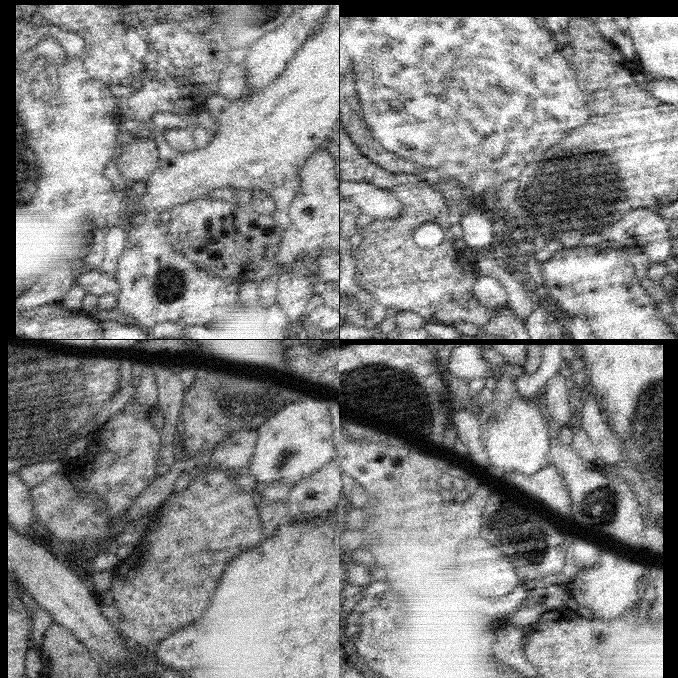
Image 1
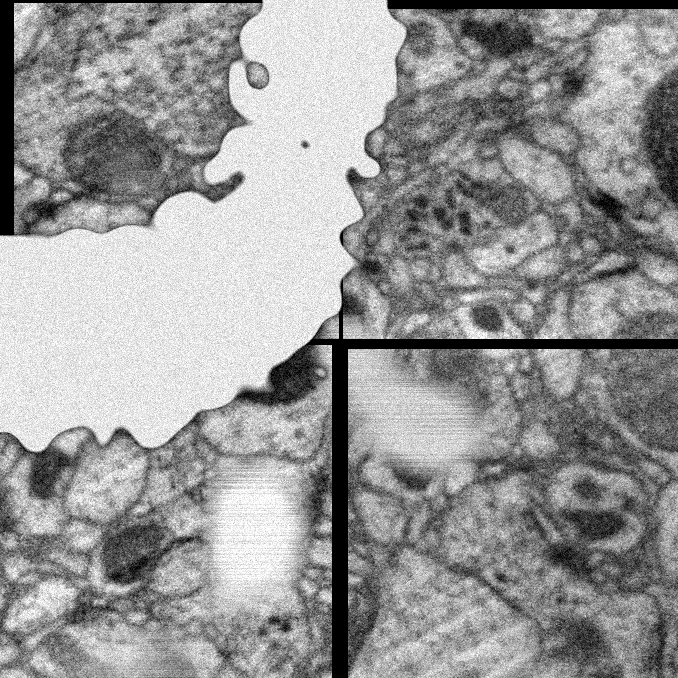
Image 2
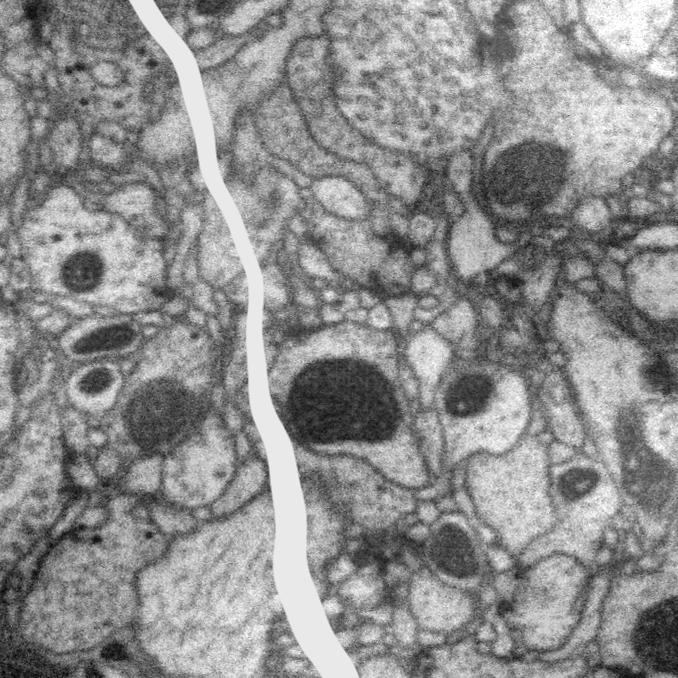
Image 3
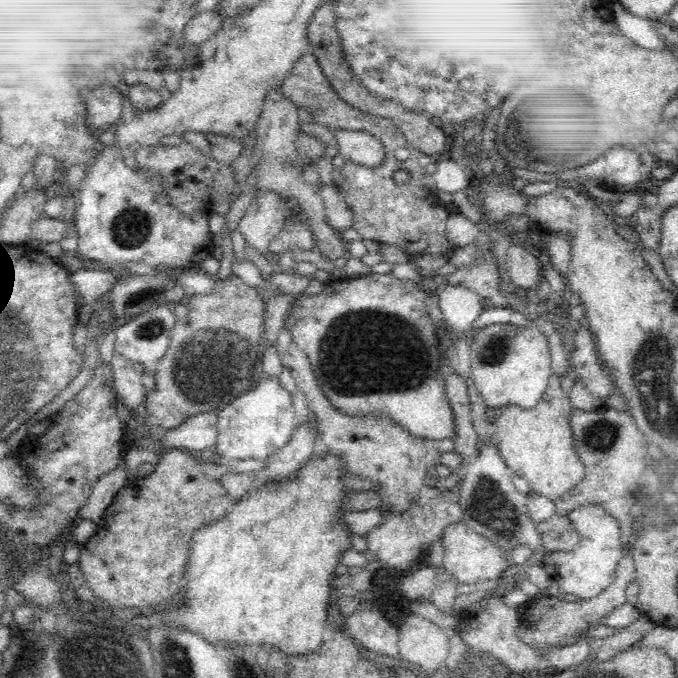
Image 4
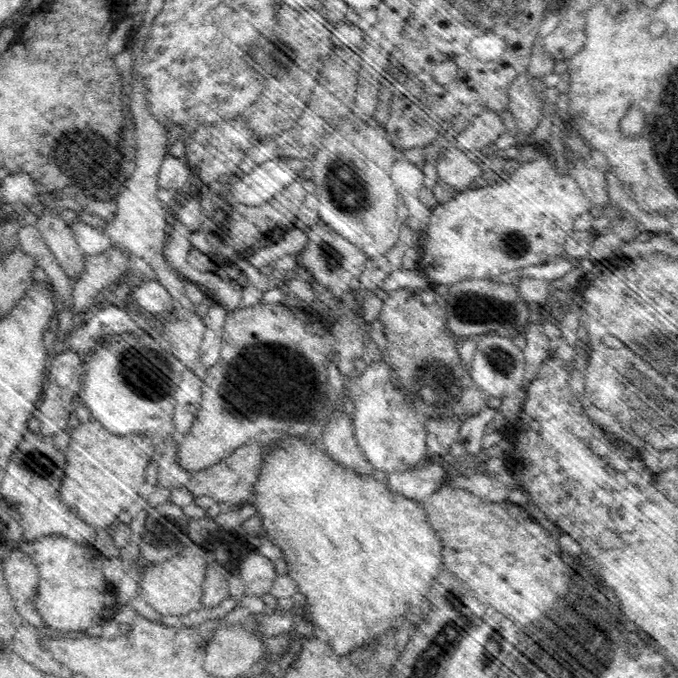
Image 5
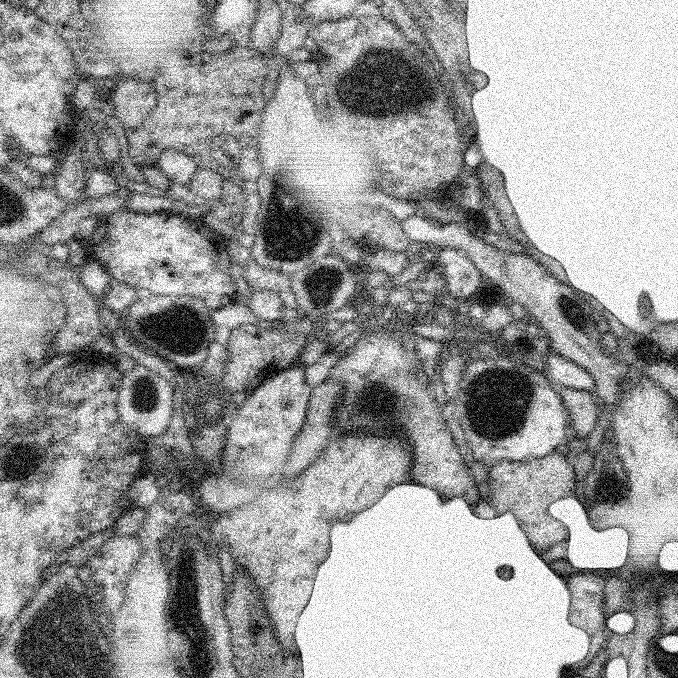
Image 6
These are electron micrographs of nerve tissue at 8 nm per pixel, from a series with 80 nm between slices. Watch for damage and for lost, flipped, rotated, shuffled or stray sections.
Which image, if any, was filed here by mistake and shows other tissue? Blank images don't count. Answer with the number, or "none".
none

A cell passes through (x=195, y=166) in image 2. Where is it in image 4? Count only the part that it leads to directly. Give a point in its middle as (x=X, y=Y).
(x=450, y=178)

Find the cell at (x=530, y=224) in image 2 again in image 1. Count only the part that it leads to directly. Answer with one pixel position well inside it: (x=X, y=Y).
(x=156, y=284)

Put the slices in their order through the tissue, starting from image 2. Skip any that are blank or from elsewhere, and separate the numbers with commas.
2, 1, 4, 3, 5, 6

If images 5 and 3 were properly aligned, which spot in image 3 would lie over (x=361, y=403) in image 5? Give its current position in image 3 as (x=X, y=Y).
(x=232, y=429)

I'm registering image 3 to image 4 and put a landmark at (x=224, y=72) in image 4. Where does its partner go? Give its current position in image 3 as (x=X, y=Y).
(x=180, y=121)

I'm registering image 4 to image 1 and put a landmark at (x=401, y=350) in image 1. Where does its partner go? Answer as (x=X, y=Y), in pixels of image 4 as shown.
(x=394, y=297)

